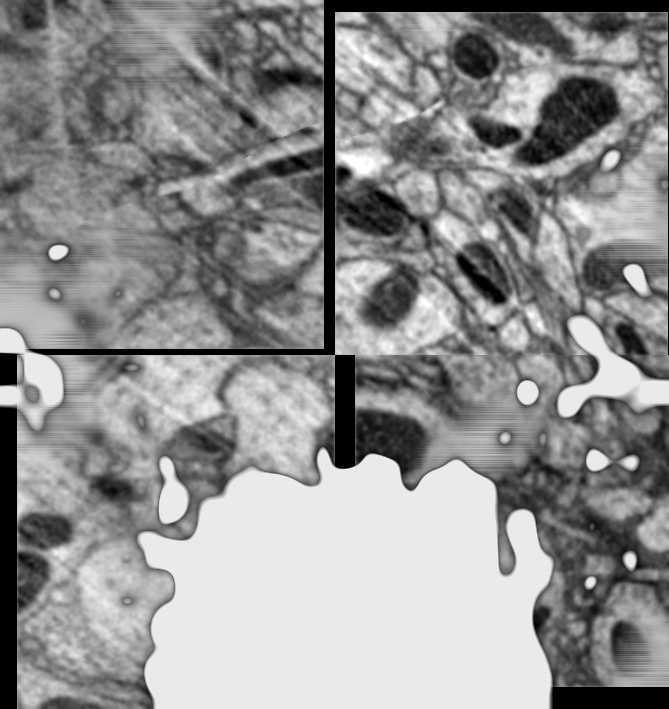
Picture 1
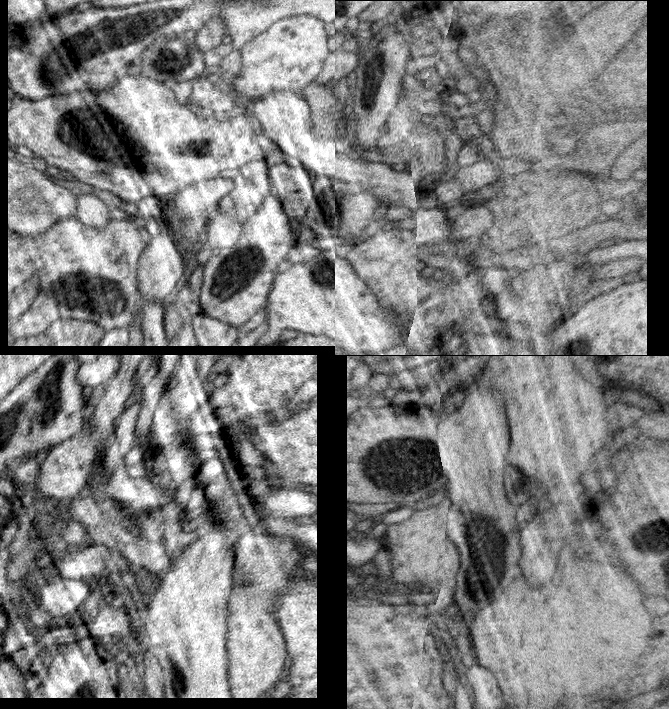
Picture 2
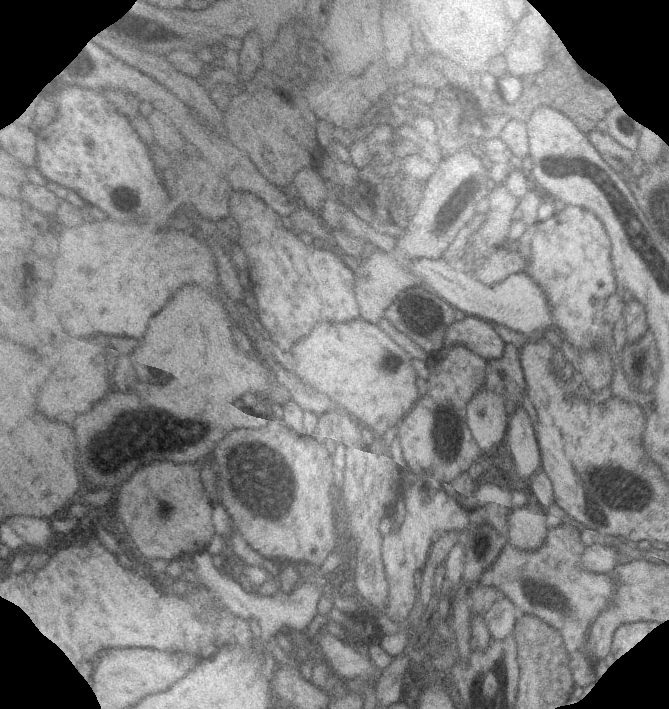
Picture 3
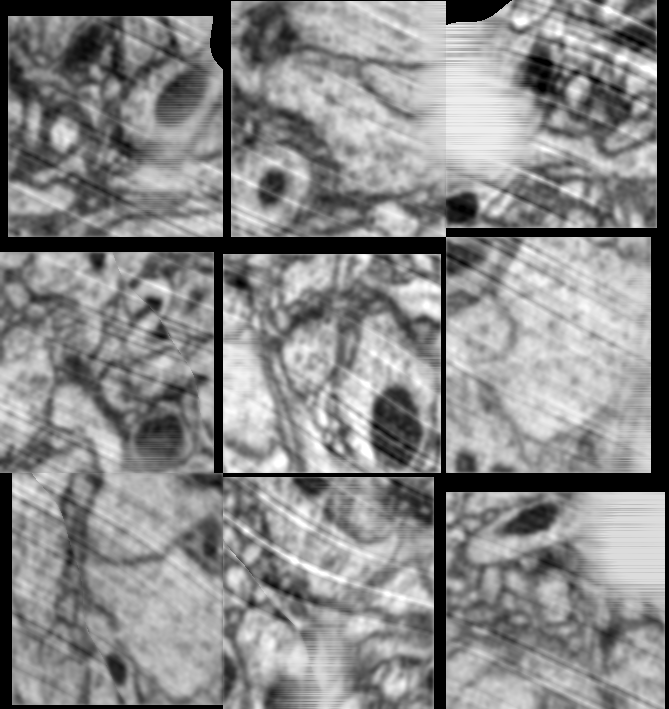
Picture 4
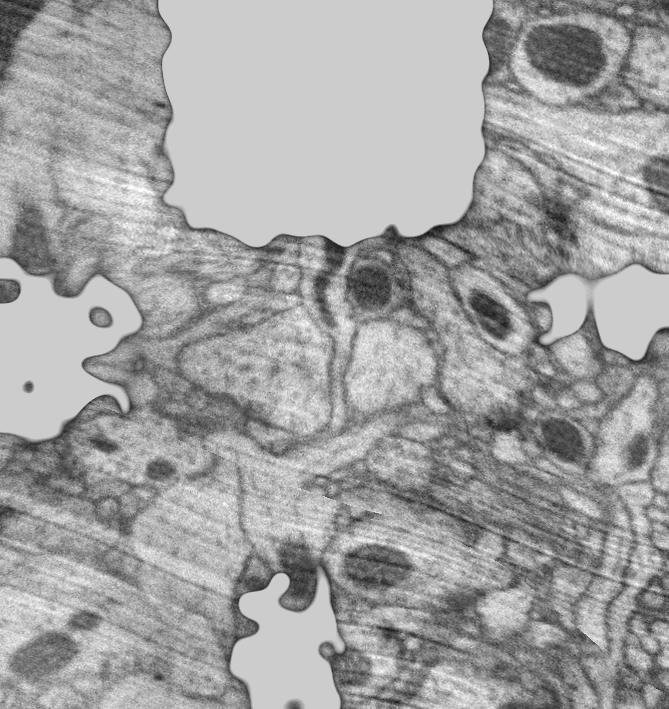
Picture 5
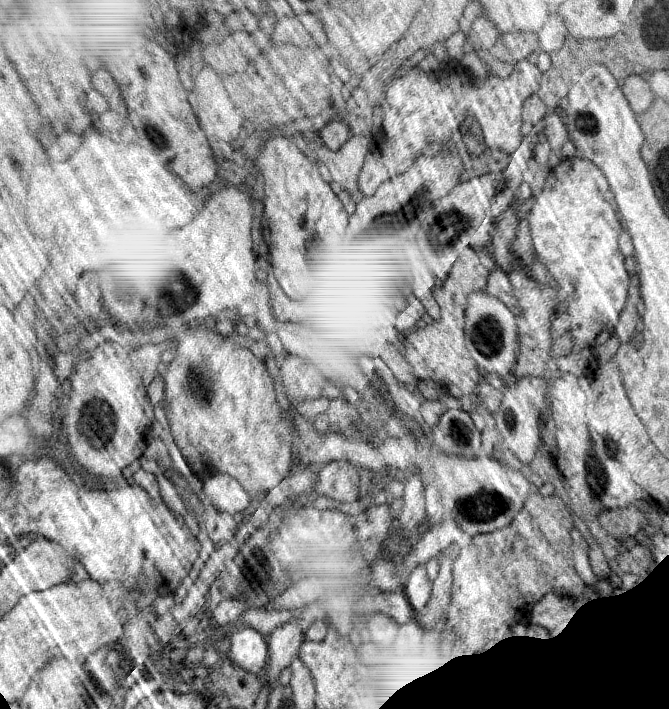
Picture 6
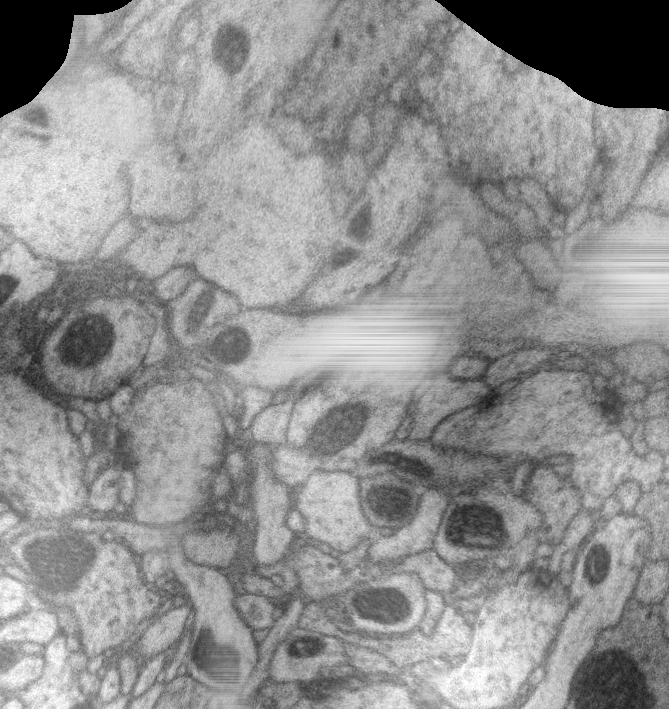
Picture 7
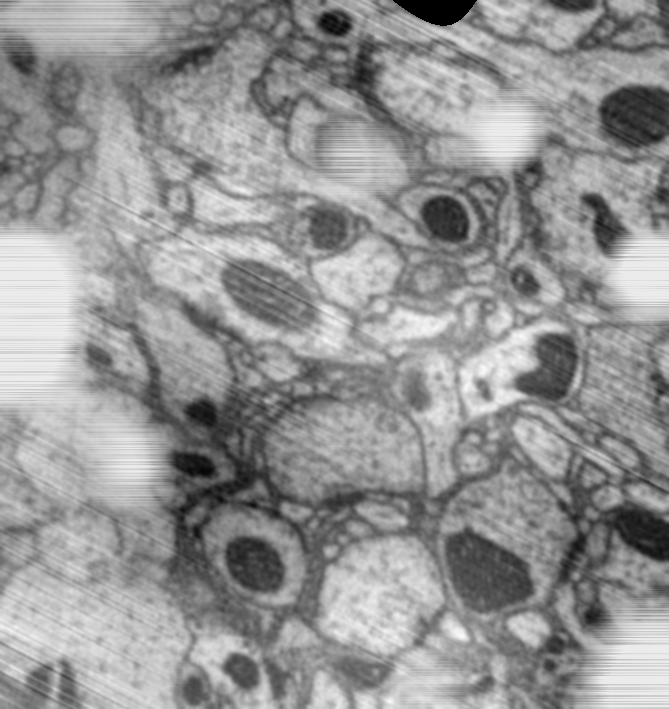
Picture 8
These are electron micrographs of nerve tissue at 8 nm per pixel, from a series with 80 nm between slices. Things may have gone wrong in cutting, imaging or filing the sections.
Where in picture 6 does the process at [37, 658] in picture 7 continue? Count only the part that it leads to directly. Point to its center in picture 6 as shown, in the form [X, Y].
[302, 686]

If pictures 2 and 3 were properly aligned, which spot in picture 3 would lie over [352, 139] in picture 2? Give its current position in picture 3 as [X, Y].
[438, 241]

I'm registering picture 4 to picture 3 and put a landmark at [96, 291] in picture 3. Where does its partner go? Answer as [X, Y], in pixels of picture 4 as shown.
[187, 626]

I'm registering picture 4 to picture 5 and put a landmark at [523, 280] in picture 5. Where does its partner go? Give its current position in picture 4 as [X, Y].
[112, 315]

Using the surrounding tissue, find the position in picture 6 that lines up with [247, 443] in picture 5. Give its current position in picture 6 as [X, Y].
[245, 237]

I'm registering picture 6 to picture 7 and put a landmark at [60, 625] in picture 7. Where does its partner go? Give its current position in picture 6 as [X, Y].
[298, 633]

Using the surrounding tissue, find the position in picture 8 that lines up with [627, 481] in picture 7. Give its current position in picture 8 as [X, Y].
[258, 22]

